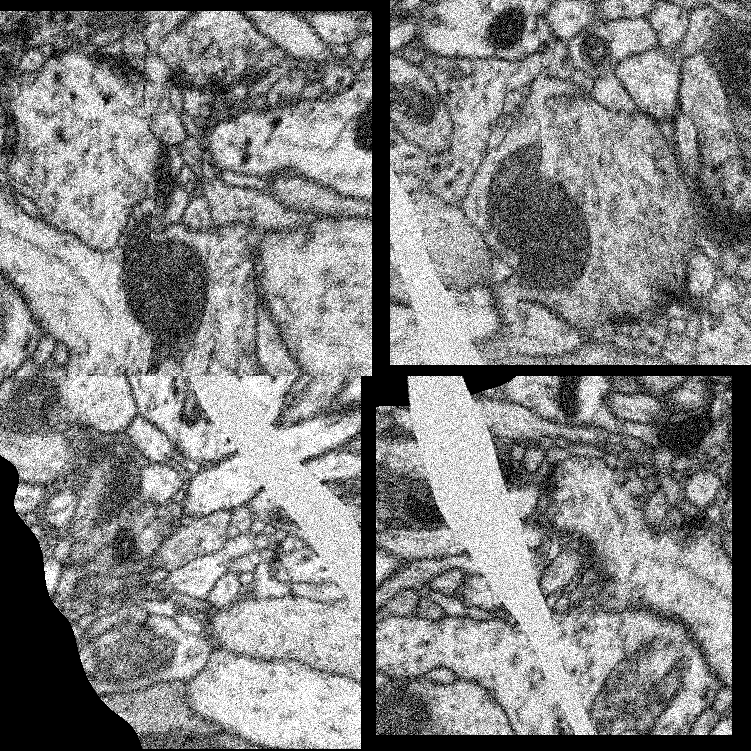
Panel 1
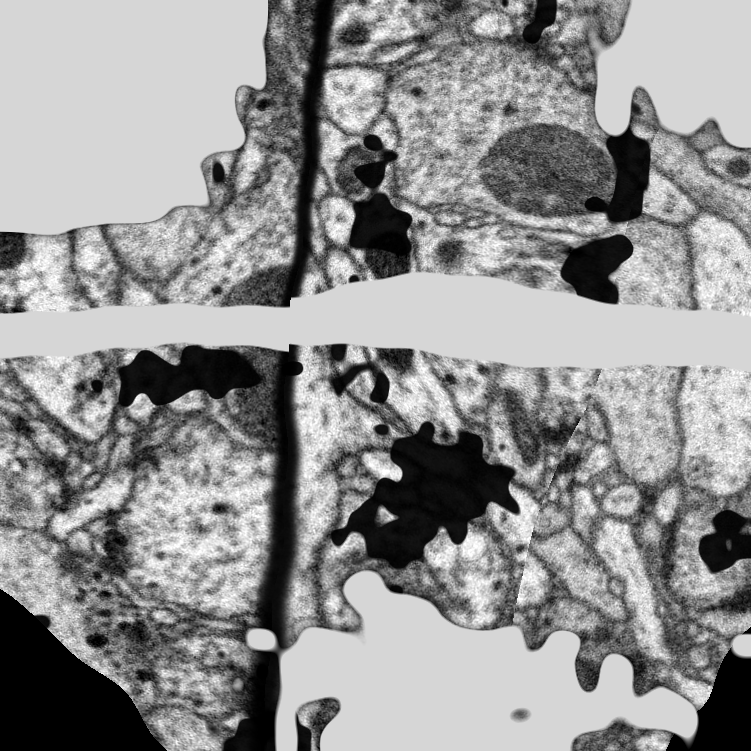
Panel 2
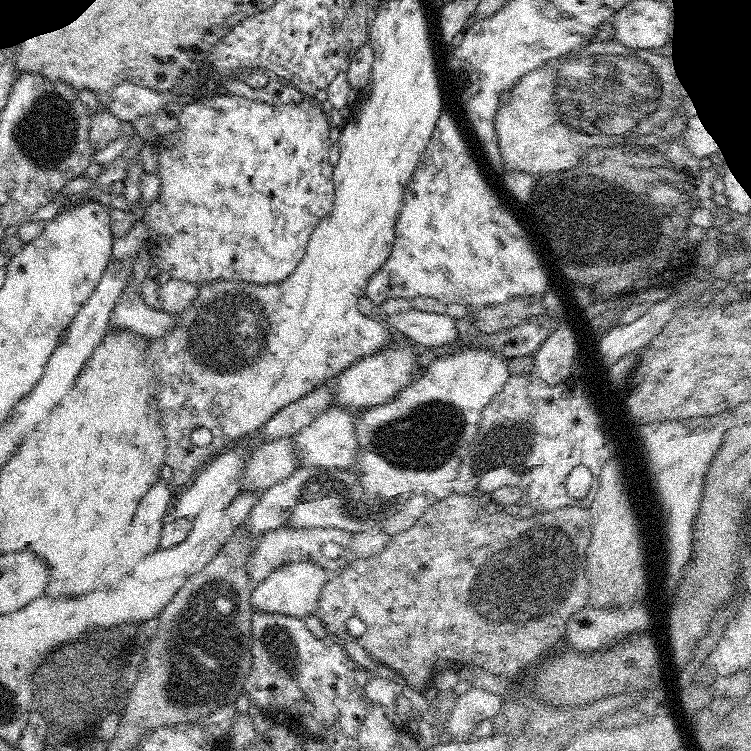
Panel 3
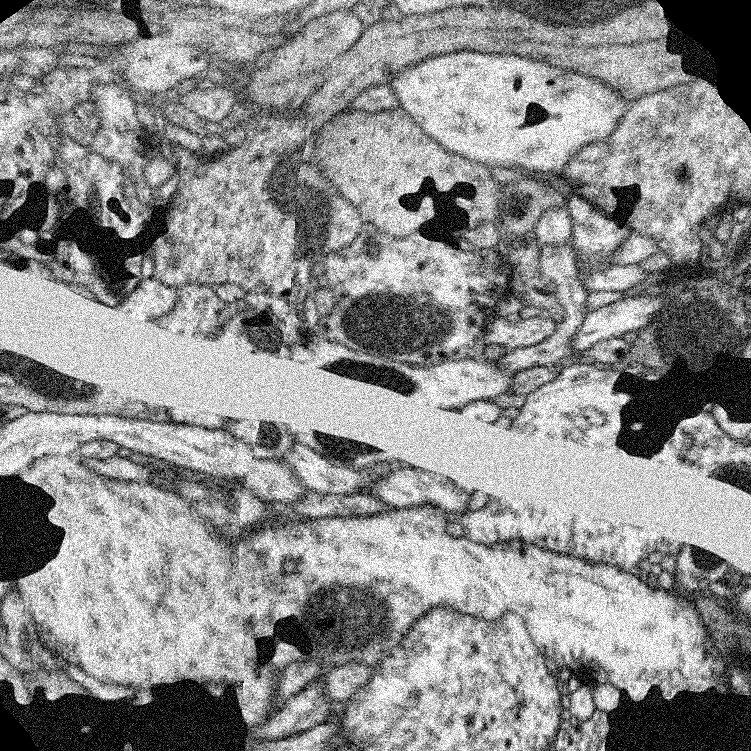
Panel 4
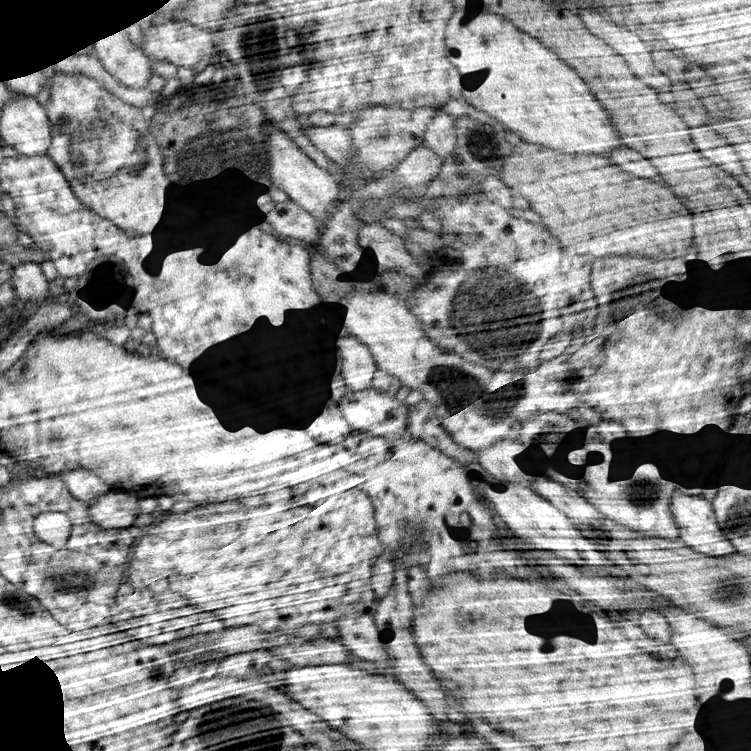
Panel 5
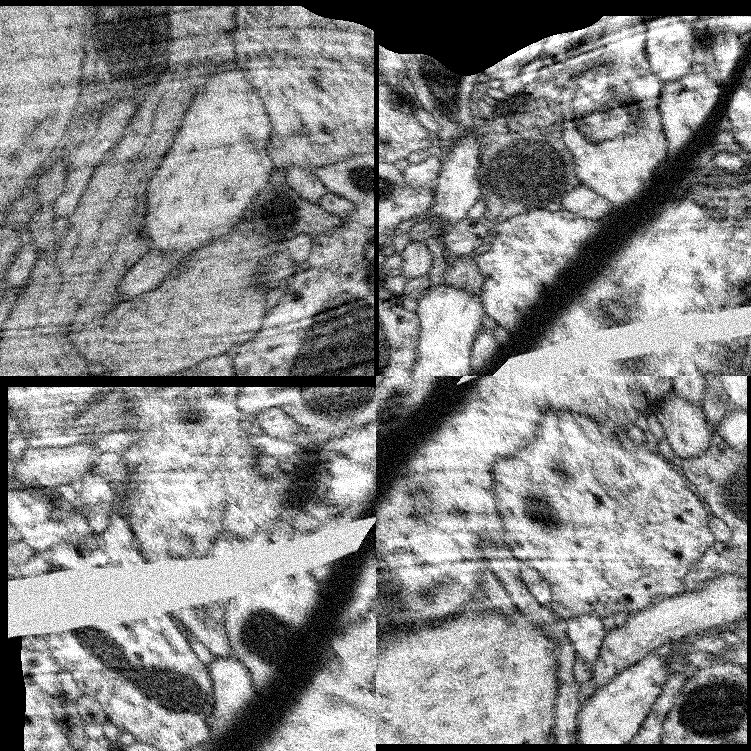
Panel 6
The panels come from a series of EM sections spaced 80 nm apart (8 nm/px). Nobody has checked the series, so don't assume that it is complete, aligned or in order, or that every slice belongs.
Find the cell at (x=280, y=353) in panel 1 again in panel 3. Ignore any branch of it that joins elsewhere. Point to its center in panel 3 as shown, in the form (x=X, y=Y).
(x=152, y=507)

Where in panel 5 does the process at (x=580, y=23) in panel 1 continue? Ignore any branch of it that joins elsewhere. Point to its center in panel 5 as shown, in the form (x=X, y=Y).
(x=473, y=431)

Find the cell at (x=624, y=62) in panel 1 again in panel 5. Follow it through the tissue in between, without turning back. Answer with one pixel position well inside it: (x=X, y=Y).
(x=700, y=530)

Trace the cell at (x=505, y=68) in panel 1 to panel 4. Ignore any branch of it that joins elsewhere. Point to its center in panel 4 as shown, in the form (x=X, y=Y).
(x=412, y=310)

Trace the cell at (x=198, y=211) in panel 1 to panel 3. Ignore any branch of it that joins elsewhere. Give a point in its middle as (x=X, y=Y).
(x=175, y=297)

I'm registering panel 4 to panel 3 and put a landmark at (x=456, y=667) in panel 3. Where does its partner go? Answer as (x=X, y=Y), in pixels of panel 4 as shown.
(x=225, y=143)

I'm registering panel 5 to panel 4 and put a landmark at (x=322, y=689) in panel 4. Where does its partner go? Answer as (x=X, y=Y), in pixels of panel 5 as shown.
(x=393, y=599)

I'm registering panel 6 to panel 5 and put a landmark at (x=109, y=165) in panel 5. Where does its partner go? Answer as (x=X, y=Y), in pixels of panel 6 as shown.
(x=617, y=128)

